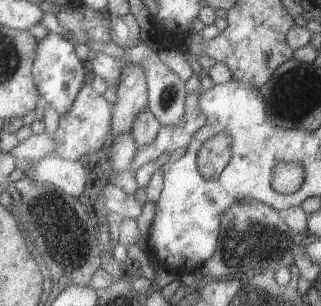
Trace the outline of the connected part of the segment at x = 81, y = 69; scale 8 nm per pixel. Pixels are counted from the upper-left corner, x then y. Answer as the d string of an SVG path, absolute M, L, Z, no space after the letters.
M48 32L42 39L37 40L36 51L32 67L33 81L37 82L44 101L56 110L58 116L62 115L83 86L86 65L76 56L74 42L54 32Z

